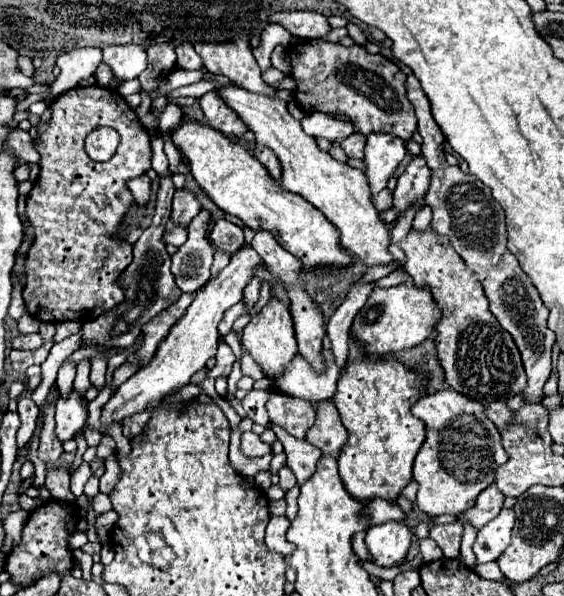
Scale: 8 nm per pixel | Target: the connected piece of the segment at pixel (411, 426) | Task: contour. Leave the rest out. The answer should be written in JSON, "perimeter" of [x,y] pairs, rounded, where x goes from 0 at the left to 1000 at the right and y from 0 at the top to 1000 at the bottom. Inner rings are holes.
{"perimeter":[[[624,577],[617,617],[599,634],[599,654],[589,668],[592,681],[603,691],[606,711],[617,721],[617,742],[599,765],[603,802],[613,822],[642,842],[656,842],[660,836],[677,836],[688,842],[702,842],[709,826],[730,805],[730,775],[752,742],[752,708],[730,698],[727,685],[745,668],[741,658],[741,631],[738,624],[723,621],[706,604],[652,604],[645,587],[635,577]]]}

